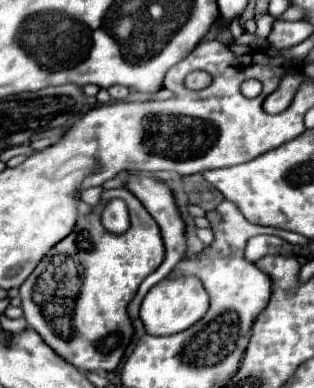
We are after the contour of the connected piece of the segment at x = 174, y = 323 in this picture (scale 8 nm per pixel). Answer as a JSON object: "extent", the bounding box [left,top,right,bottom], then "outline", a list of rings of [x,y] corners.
{"extent":[140,277,208,335],"outline":[[[182,277],[182,279],[164,279],[154,285],[142,301],[140,319],[148,335],[174,335],[198,323],[208,311],[208,295],[196,277]]]}

